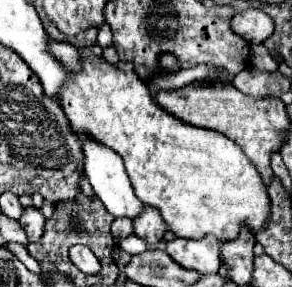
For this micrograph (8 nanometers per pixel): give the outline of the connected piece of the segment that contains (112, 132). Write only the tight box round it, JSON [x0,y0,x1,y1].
[60,56,268,242]

